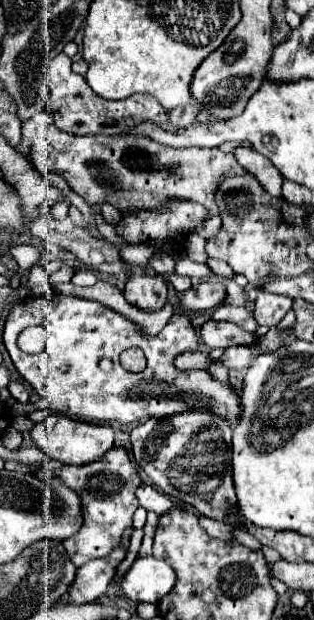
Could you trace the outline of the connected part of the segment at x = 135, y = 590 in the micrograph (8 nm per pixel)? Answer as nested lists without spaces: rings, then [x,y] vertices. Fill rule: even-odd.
[[[154,557],[136,559],[120,583],[126,597],[130,601],[140,603],[158,603],[164,595],[168,595],[174,589],[174,585],[176,585],[174,569],[166,561]],[[148,567],[152,575],[146,575]]]

